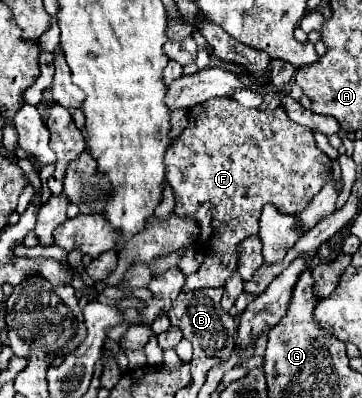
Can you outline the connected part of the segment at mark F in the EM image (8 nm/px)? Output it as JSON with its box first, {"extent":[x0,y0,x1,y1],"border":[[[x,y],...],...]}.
{"extent":[165,98,333,292],"border":[[[211,98],[195,108],[189,108],[189,124],[167,148],[165,166],[167,182],[175,192],[175,212],[181,218],[195,218],[199,226],[199,236],[195,246],[203,250],[203,262],[197,272],[187,274],[187,284],[183,292],[193,292],[199,288],[223,288],[231,274],[235,274],[239,244],[247,236],[259,234],[259,212],[265,204],[273,204],[279,212],[299,214],[311,202],[325,182],[333,178],[329,156],[321,152],[313,140],[313,132],[307,126],[295,124],[285,108],[259,110],[245,108],[233,98]]]}

